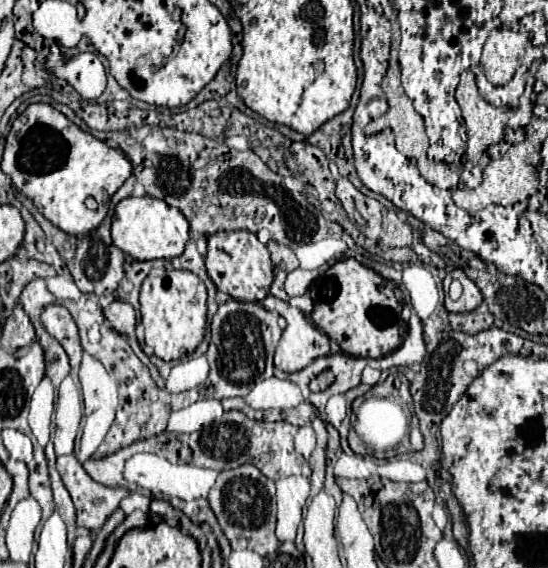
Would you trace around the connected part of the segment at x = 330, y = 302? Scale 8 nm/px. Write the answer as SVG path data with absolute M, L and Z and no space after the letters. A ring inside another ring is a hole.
M343 259L327 269L317 281L311 283L309 295L315 303L315 325L333 339L343 353L355 357L383 357L403 343L399 335L401 325L401 301L395 297L393 285L379 273L363 267L355 259Z

